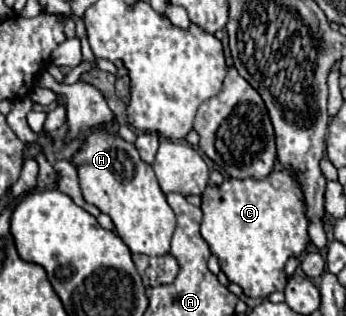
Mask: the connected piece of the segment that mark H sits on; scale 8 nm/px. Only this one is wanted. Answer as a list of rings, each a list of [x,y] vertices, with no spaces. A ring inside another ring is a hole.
[[[97,127],[83,139],[81,149],[71,161],[77,167],[85,201],[113,219],[115,231],[131,253],[165,255],[169,251],[171,235],[175,231],[175,213],[169,207],[151,165],[141,161],[133,143],[109,133],[107,127]]]

